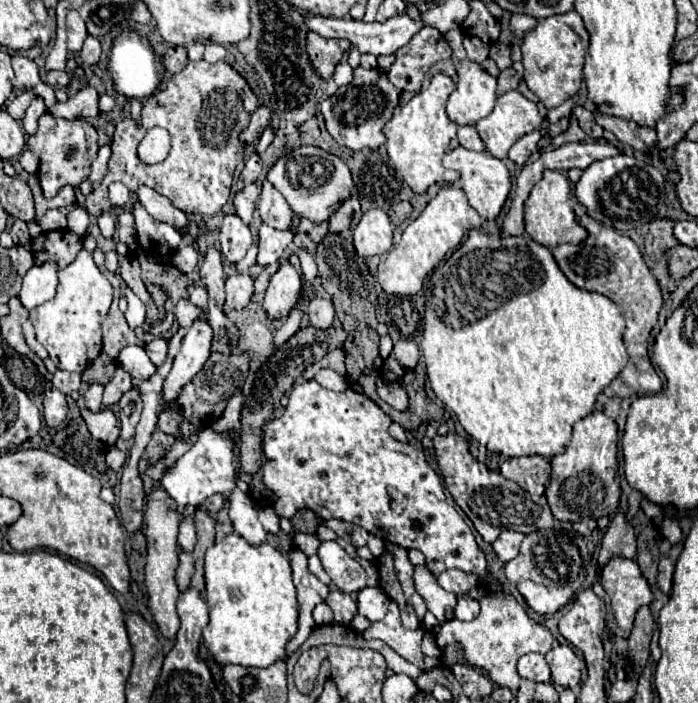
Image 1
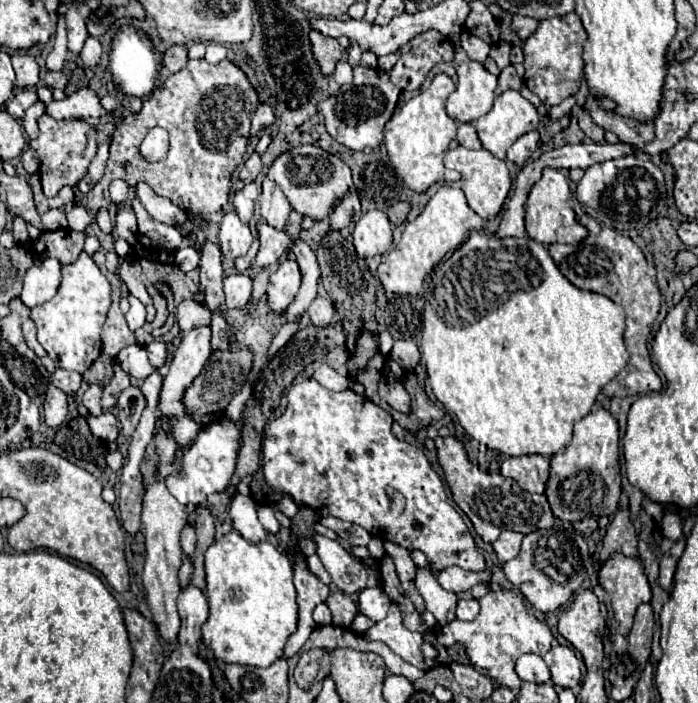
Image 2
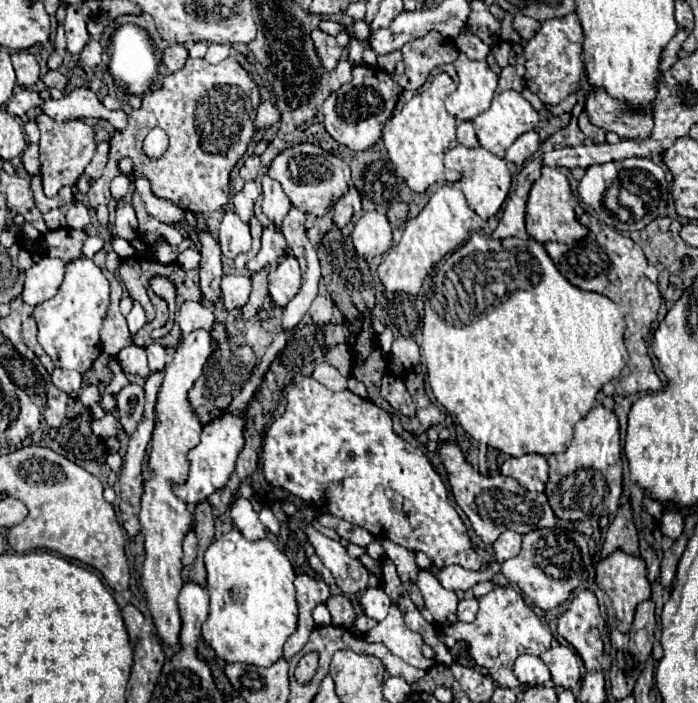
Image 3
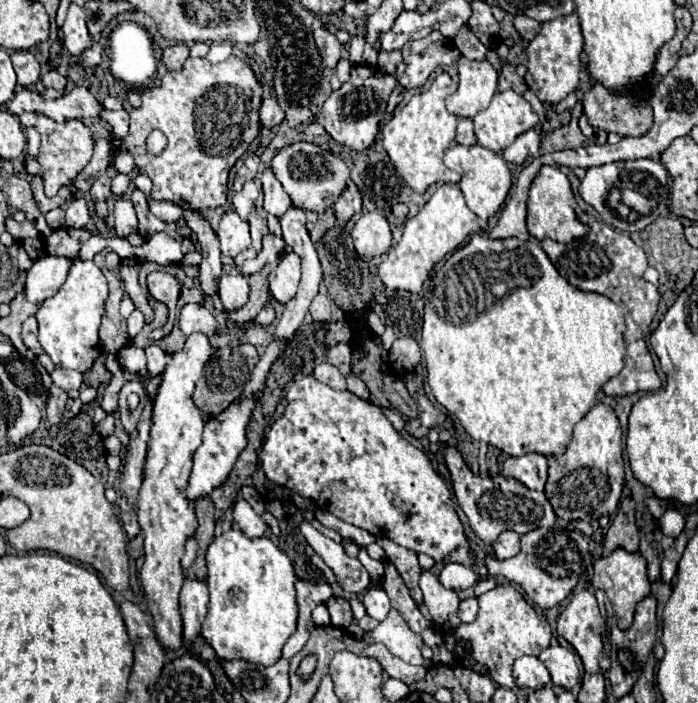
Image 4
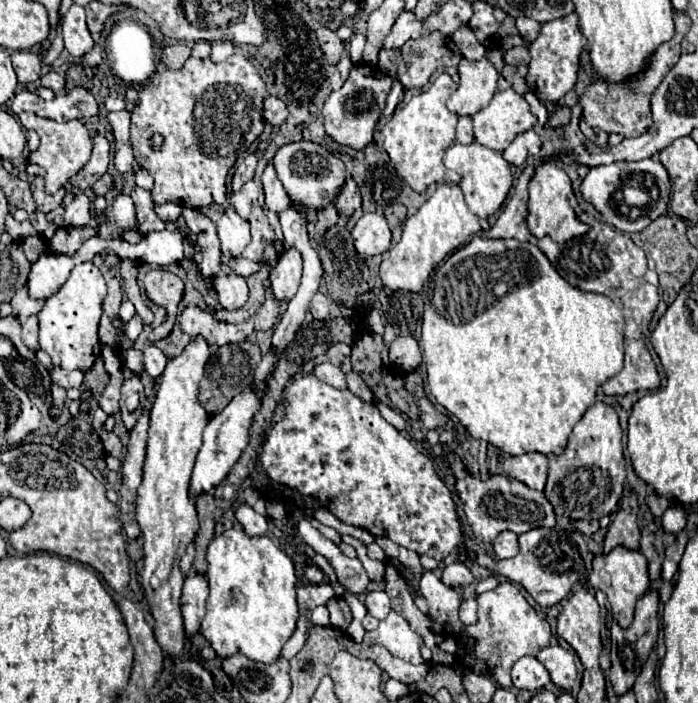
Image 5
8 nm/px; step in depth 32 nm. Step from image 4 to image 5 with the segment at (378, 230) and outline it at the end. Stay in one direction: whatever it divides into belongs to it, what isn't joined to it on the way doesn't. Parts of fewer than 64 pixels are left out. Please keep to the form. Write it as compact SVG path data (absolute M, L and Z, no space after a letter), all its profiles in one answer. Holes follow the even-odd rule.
M378 212L372 214L364 214L356 226L352 228L352 238L354 238L354 246L356 252L366 258L366 256L376 256L376 254L384 254L390 248L390 226L386 222L386 218Z

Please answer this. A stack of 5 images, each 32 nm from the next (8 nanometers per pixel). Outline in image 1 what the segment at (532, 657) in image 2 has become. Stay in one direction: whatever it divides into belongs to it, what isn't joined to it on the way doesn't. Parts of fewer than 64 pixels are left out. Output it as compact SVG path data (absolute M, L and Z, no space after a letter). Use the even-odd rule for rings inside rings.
M529 653L518 660L518 674L534 682L550 682L550 668L544 654Z

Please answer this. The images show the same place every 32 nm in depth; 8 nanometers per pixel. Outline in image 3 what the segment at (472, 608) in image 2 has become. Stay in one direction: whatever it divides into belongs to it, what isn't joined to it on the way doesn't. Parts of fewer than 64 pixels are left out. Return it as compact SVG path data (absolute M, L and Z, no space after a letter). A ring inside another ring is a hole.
M476 598L460 600L456 614L458 614L460 622L472 622L476 618L476 614L478 614L478 600Z

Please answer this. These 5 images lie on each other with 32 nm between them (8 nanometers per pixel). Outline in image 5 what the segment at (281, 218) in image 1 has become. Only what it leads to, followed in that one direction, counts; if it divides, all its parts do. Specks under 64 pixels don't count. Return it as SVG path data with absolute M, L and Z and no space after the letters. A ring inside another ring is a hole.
M272 162L264 168L262 172L262 184L264 184L264 196L266 196L266 208L270 212L280 214L284 208L288 208L292 204L292 200L288 198L288 194L284 192L284 186L280 184L276 170L272 166Z

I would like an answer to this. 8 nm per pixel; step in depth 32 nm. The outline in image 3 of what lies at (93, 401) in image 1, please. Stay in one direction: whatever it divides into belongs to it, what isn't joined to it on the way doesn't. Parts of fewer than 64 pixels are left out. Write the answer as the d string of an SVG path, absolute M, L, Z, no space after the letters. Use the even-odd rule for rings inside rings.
M88 386L88 388L84 388L82 390L82 394L80 394L80 400L92 410L92 416L94 418L100 418L100 416L104 416L106 412L100 408L100 402L98 402L98 388L96 386Z

